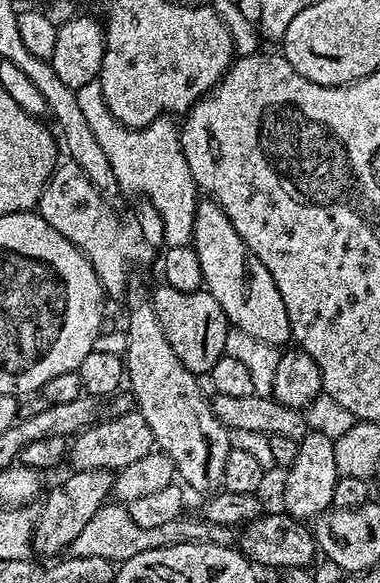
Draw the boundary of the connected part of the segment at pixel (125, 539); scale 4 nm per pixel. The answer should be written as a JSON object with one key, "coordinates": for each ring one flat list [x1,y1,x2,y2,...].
{"coordinates":[[104,504,95,513,93,520,85,524,81,536,77,536,77,540,73,540,69,548,70,557,101,556,118,564,133,556,141,556,141,552,149,552,153,548,169,548,182,542,216,542,218,546,231,546,233,542,233,530,230,526,218,526,198,517,195,519,183,516,169,524,157,524,157,528,141,528,141,524,137,524,133,516,129,516,126,505,111,505]]}

